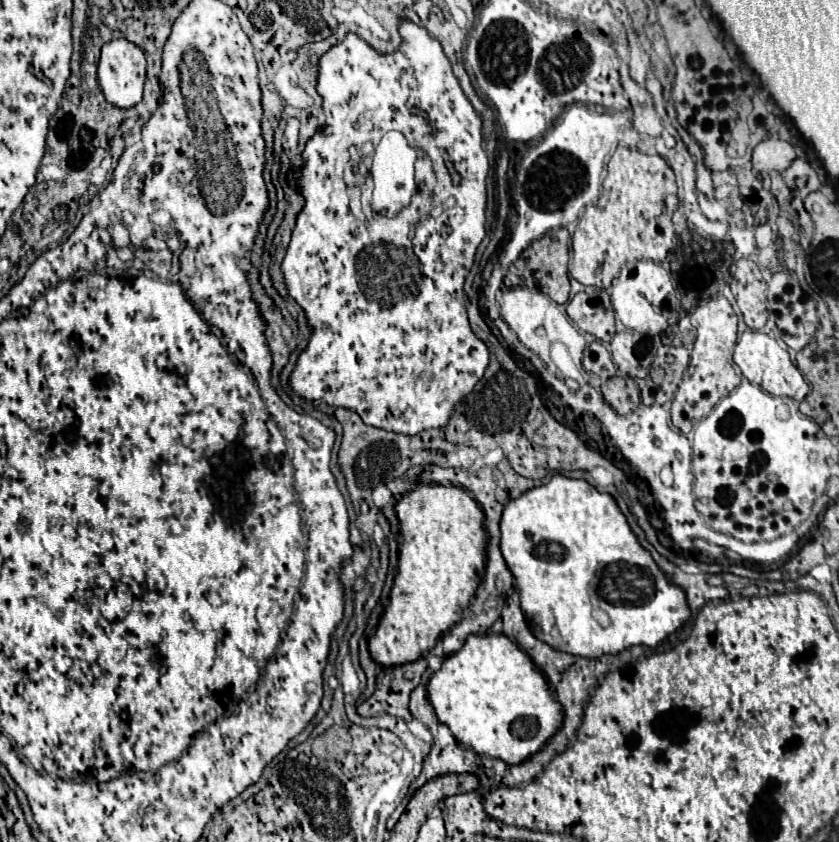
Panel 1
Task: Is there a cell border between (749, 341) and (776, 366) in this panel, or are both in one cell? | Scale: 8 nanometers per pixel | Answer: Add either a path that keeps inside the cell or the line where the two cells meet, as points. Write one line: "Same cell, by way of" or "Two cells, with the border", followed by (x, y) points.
Same cell, by way of (768, 362)

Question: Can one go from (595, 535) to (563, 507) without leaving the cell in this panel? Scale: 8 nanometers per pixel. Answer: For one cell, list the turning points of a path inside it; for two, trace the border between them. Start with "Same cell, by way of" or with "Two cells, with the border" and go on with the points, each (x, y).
Same cell, by way of (586, 546)

